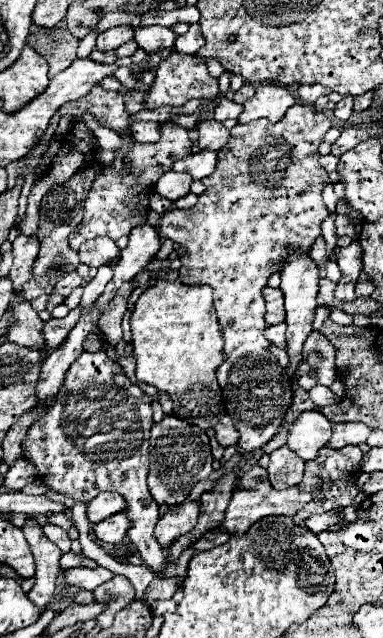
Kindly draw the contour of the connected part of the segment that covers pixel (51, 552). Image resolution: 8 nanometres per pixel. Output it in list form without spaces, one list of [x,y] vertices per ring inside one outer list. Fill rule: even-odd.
[[[28,517],[28,523],[26,523],[26,527],[22,527],[22,531],[26,535],[26,541],[28,541],[28,545],[34,553],[34,561],[36,561],[36,575],[34,575],[36,583],[28,595],[32,595],[32,601],[36,599],[34,601],[36,607],[40,611],[44,611],[56,591],[56,577],[60,573],[58,559],[60,559],[62,551],[44,537],[44,533],[40,531],[40,525],[34,517]]]

